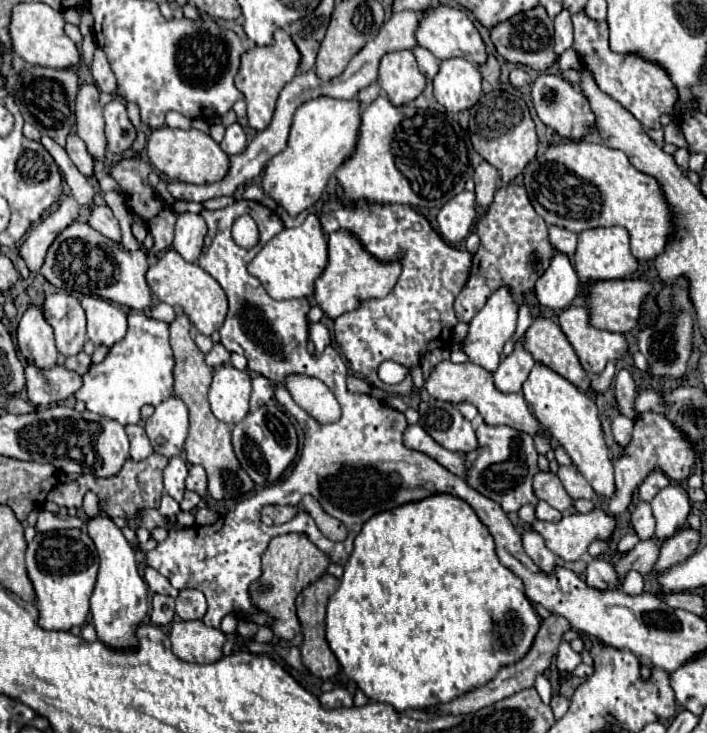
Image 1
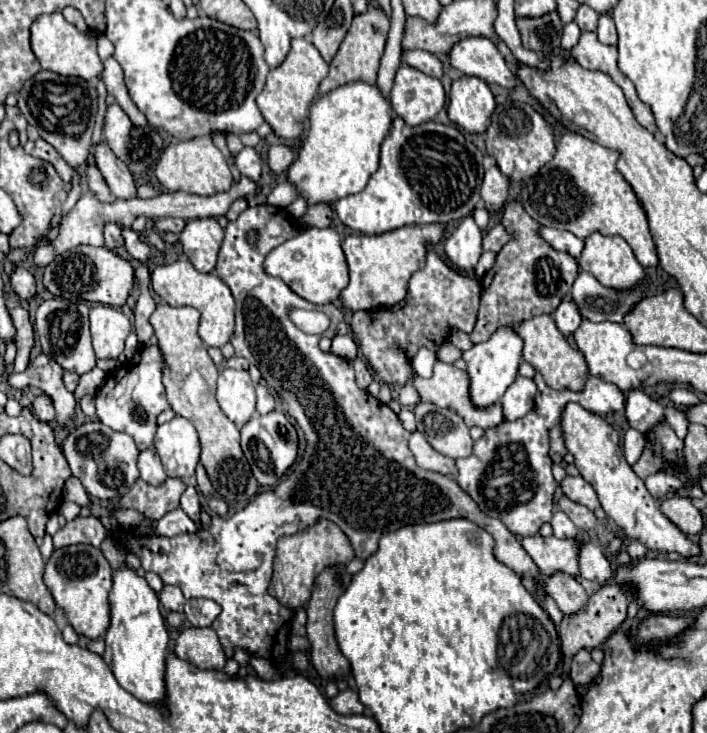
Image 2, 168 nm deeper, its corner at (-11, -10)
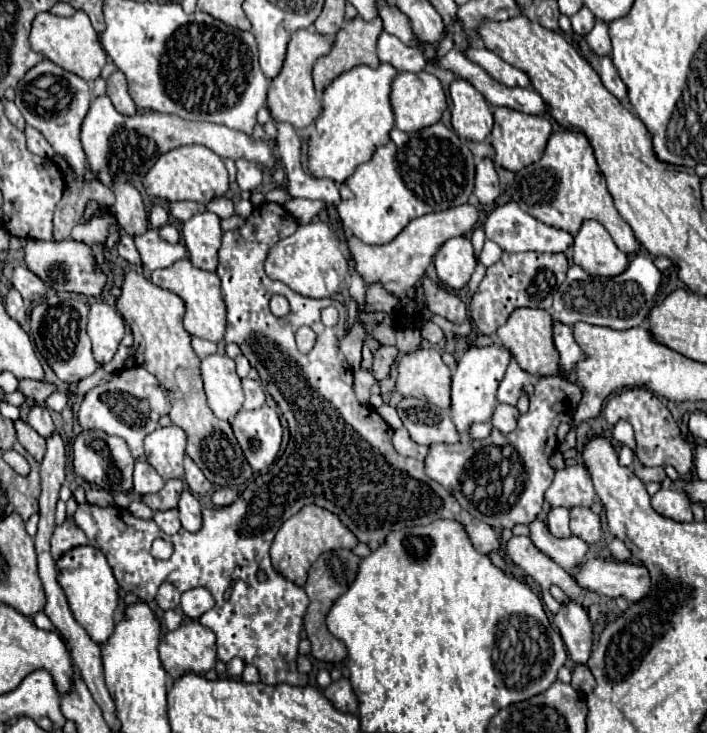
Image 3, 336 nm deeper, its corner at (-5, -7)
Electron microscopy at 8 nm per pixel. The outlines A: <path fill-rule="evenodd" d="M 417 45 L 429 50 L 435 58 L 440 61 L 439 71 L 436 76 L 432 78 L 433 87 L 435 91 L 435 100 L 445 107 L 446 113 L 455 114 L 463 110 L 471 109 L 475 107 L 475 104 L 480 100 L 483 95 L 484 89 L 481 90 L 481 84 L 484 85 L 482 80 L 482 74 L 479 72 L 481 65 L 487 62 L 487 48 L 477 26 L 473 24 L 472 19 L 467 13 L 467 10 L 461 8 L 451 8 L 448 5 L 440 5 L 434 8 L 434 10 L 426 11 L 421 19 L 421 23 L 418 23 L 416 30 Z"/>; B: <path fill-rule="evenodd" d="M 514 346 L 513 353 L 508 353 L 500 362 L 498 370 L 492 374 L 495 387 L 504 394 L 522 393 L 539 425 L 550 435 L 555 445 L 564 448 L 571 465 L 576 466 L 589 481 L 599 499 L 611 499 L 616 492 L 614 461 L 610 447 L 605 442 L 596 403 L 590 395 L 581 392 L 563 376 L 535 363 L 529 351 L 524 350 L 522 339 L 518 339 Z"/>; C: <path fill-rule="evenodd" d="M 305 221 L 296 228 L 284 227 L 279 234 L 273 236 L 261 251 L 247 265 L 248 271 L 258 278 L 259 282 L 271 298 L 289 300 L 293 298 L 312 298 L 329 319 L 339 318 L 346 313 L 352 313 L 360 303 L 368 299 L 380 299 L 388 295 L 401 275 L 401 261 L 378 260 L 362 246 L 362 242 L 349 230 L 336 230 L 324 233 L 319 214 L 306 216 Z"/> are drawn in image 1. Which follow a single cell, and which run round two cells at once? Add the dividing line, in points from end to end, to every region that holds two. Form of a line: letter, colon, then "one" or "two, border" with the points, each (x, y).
A: two, border (440, 61), (448, 57), (464, 57), (478, 66)
B: two, border (536, 363), (530, 369), (528, 376), (522, 384), (522, 392)
C: two, border (327, 234), (327, 263), (322, 273), (314, 282), (312, 298)

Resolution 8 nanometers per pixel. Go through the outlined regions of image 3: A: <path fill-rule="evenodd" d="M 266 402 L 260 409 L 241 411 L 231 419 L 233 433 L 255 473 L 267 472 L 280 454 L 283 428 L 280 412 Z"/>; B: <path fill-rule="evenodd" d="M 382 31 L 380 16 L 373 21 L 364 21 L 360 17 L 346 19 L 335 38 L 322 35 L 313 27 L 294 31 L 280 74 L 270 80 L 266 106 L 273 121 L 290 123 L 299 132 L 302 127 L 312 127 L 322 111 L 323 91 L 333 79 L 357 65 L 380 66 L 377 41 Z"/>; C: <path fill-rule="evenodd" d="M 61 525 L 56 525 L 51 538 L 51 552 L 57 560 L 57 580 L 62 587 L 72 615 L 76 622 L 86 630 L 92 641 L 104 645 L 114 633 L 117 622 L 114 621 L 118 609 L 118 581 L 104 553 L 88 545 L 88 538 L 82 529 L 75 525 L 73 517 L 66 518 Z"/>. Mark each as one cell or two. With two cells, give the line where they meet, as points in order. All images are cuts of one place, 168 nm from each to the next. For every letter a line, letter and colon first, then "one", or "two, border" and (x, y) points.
A: one
B: two, border (333, 38), (330, 50), (312, 68), (312, 84), (320, 98)
C: two, border (87, 544), (72, 548), (57, 560)

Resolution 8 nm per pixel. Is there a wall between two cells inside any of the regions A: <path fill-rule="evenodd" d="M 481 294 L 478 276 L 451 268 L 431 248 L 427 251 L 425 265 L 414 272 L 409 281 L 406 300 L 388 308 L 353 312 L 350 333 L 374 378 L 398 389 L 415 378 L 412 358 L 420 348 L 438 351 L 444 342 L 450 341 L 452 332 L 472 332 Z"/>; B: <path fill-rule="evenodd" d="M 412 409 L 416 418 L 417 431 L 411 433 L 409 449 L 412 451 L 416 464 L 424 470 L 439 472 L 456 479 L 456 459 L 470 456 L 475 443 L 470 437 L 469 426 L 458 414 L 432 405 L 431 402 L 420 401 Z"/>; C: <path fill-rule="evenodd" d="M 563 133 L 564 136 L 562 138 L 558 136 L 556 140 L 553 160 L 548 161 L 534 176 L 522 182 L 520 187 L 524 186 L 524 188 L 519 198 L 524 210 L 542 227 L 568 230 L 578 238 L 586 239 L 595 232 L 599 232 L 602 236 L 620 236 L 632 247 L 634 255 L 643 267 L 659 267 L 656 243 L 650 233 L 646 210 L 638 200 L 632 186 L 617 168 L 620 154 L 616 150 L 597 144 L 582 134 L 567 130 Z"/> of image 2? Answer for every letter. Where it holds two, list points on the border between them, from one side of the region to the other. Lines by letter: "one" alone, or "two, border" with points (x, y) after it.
A: one
B: two, border (417, 431), (436, 450), (455, 460)
C: one

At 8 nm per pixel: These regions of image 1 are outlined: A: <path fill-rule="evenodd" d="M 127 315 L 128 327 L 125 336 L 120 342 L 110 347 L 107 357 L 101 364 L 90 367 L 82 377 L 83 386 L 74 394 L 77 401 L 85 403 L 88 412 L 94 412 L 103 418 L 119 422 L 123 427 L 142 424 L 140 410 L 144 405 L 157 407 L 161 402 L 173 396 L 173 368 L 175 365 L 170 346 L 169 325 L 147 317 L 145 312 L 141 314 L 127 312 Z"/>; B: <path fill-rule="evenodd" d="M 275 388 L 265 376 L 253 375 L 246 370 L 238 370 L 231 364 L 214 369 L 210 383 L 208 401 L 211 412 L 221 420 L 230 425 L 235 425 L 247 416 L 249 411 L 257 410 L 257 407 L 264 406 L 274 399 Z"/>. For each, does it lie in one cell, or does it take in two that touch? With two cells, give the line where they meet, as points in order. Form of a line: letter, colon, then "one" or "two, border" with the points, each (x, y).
A: one
B: two, border (252, 376), (249, 395), (250, 410)

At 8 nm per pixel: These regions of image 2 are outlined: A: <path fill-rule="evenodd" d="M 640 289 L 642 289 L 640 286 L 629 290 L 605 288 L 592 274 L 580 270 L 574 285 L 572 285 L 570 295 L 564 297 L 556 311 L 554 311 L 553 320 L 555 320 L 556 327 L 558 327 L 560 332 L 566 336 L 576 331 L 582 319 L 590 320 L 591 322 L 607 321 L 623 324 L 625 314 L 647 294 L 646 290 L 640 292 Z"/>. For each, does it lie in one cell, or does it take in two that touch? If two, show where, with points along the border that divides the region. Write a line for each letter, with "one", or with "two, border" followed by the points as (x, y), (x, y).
A: two, border (568, 295), (575, 302), (579, 314), (583, 318)

